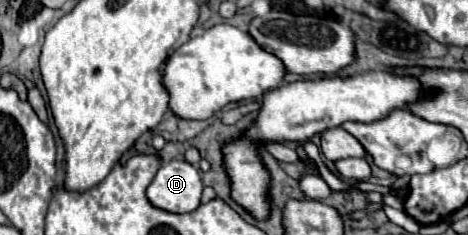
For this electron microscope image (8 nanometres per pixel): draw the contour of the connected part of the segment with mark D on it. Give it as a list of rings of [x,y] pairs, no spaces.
[[[172,159],[164,163],[150,187],[146,189],[148,201],[168,213],[190,213],[200,205],[202,179],[198,169],[194,169],[184,159]]]

